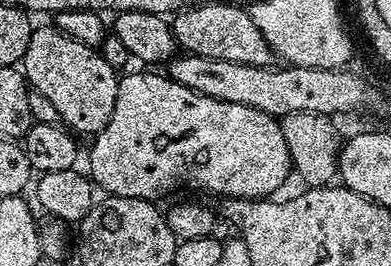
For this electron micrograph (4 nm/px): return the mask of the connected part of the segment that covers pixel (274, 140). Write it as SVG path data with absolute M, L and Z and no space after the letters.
M142 71L146 73L130 73L118 82L116 91L116 107L112 107L112 119L93 138L94 146L90 149L90 169L88 176L95 186L103 194L111 197L131 197L141 201L157 202L158 197L178 189L181 185L187 185L190 189L207 189L210 193L219 193L229 199L266 199L274 193L286 181L286 176L292 173L288 144L285 143L284 132L281 130L279 118L270 113L260 111L256 107L248 107L244 103L228 103L224 99L212 99L203 93L194 93L188 87L176 83L169 75L158 74L158 71Z

